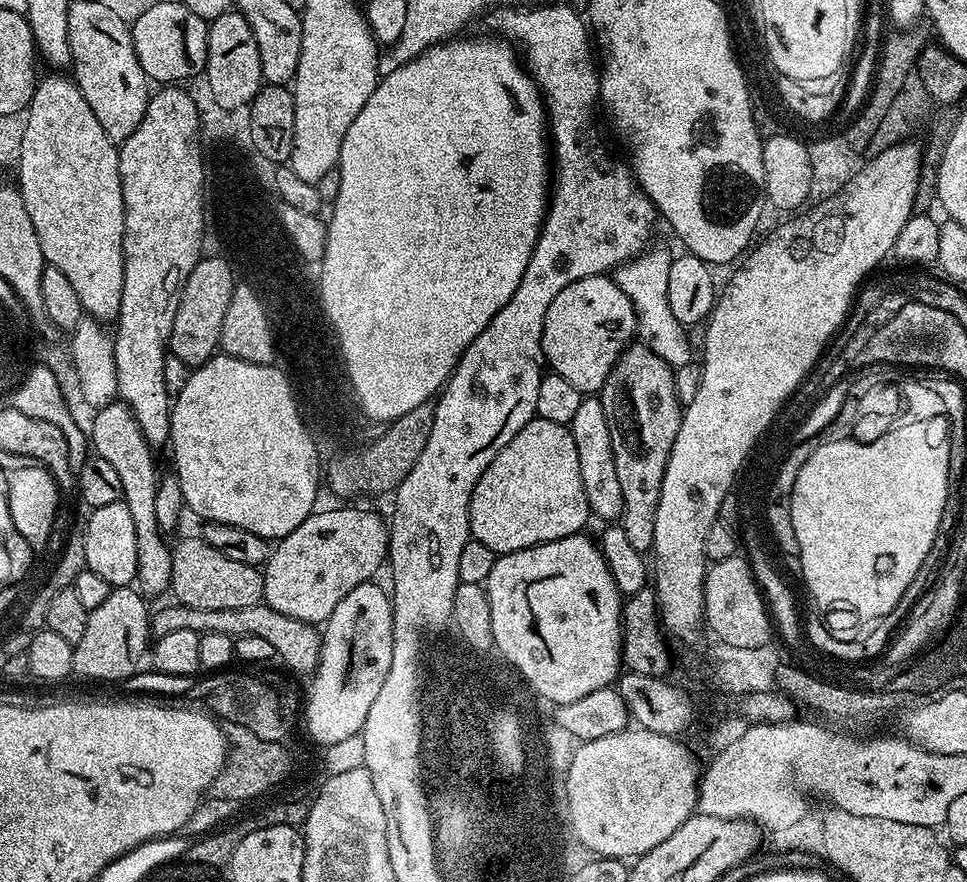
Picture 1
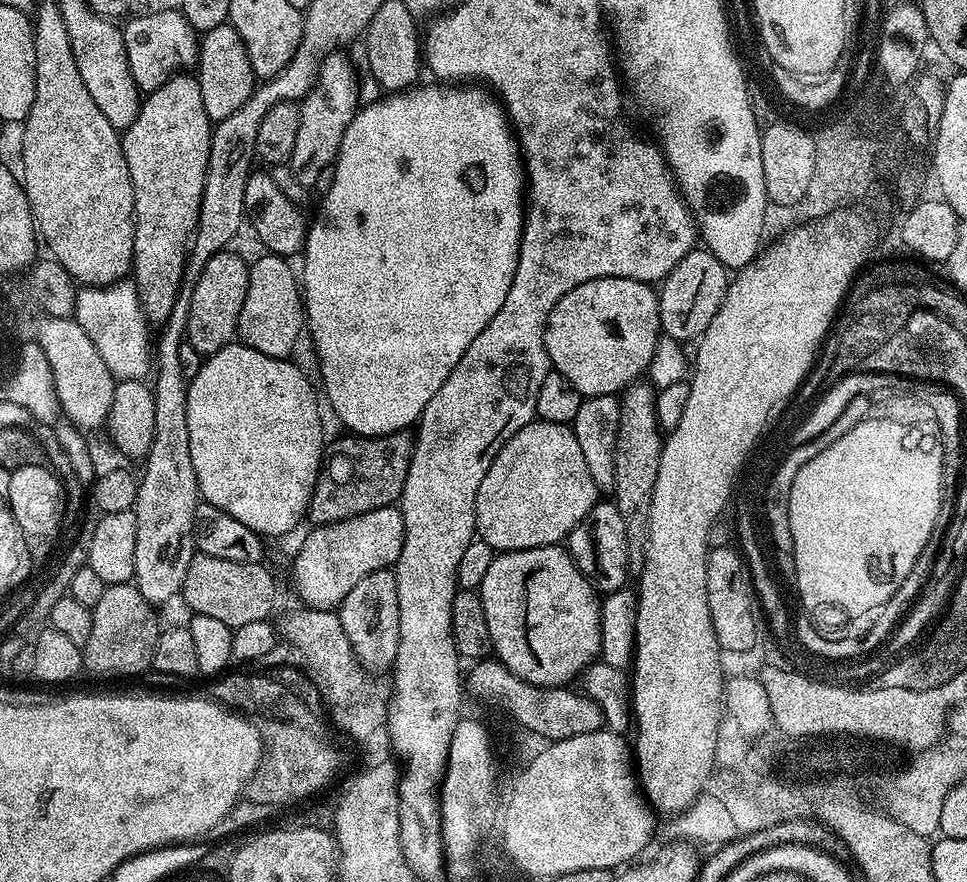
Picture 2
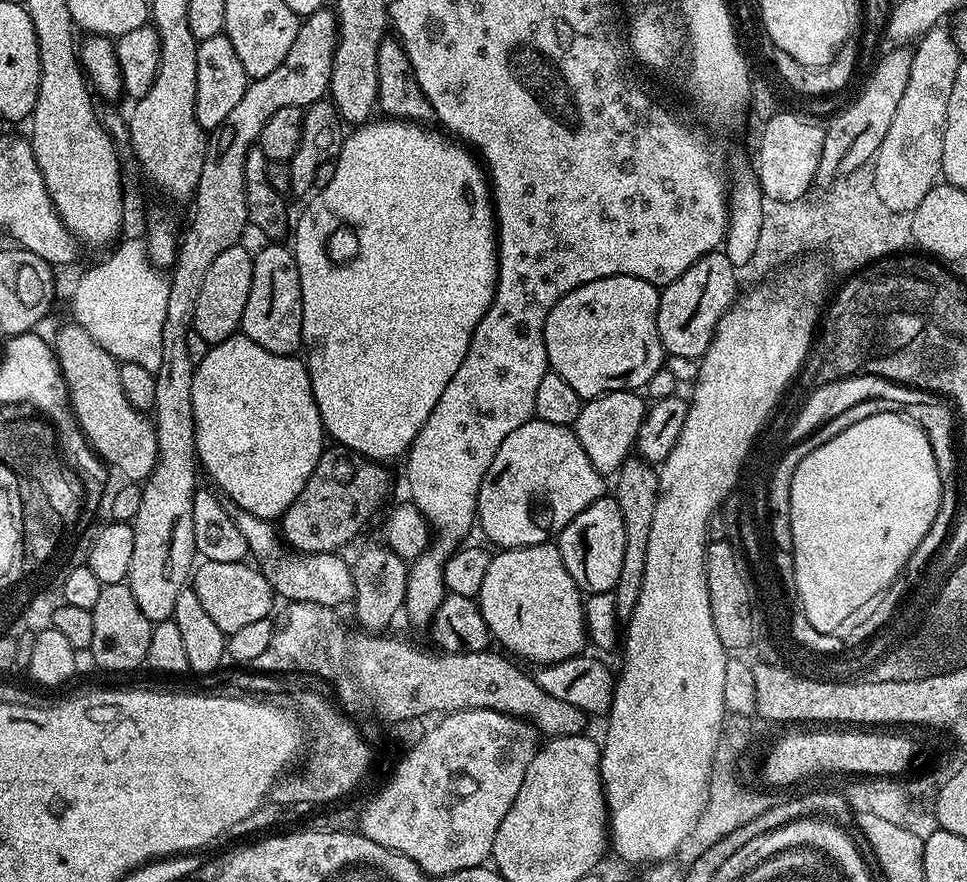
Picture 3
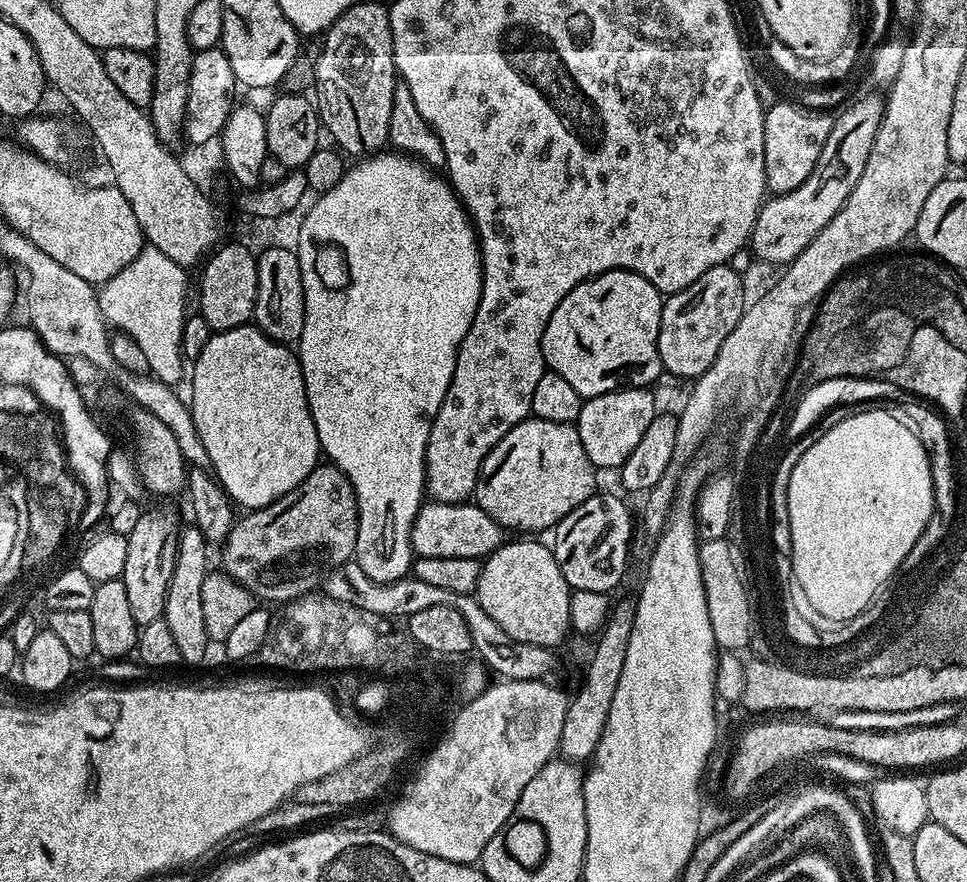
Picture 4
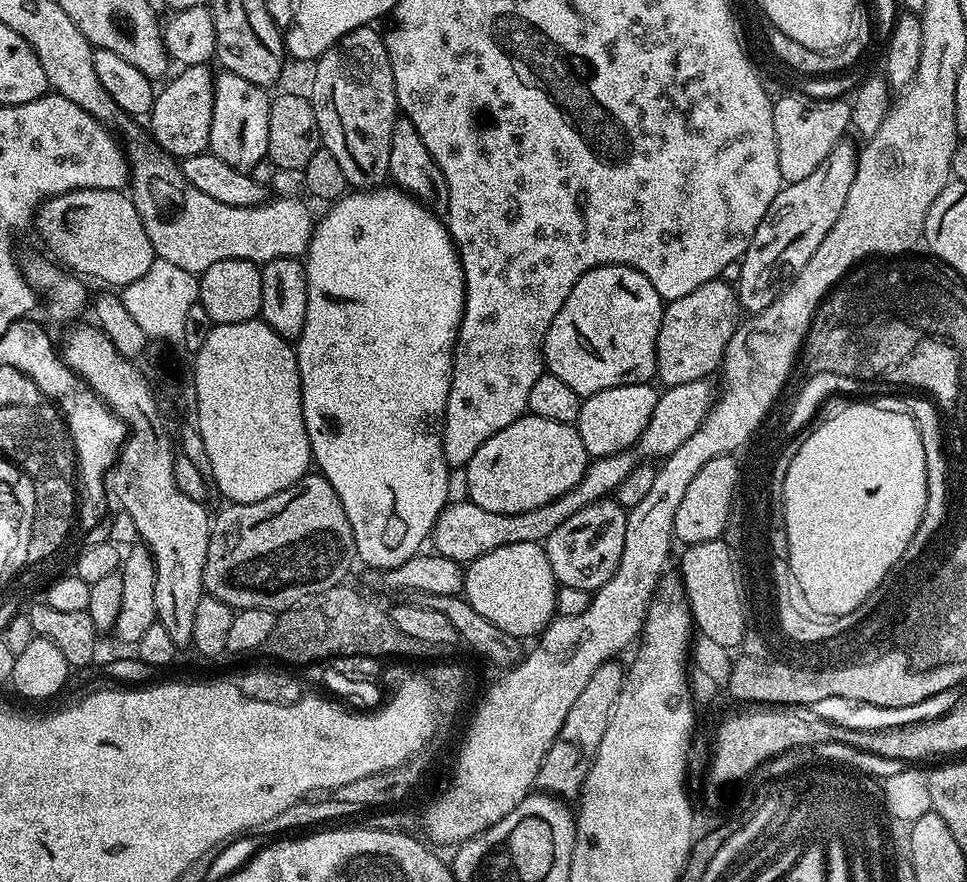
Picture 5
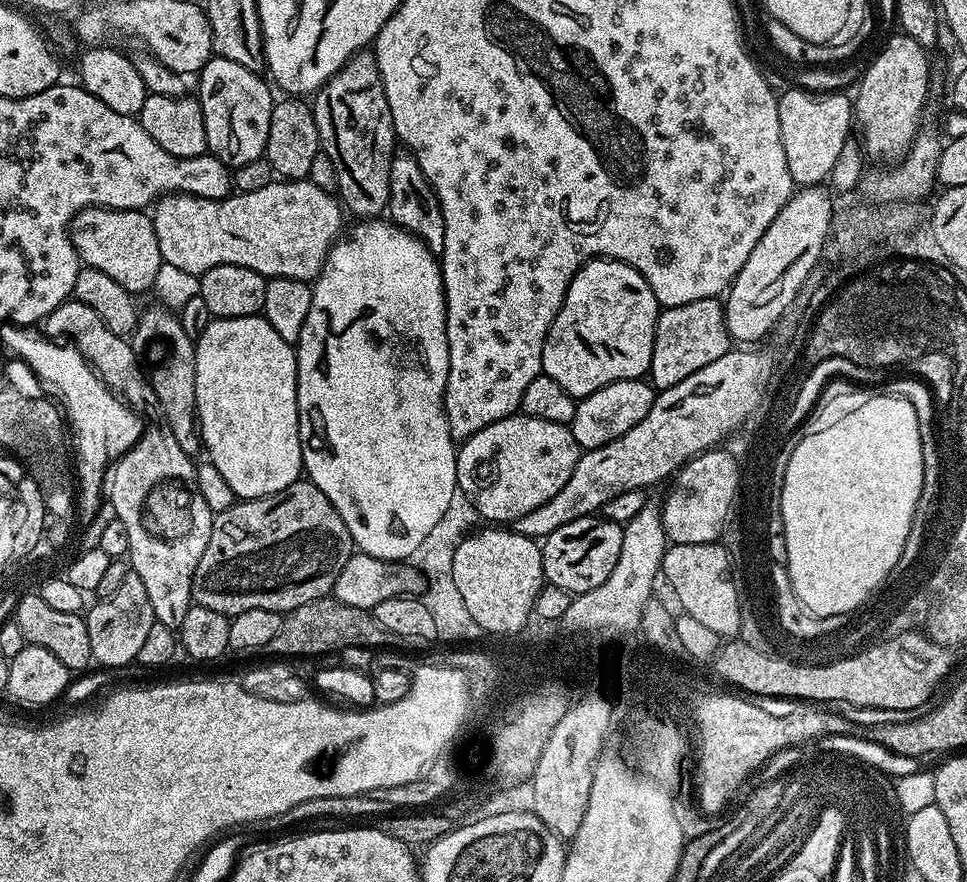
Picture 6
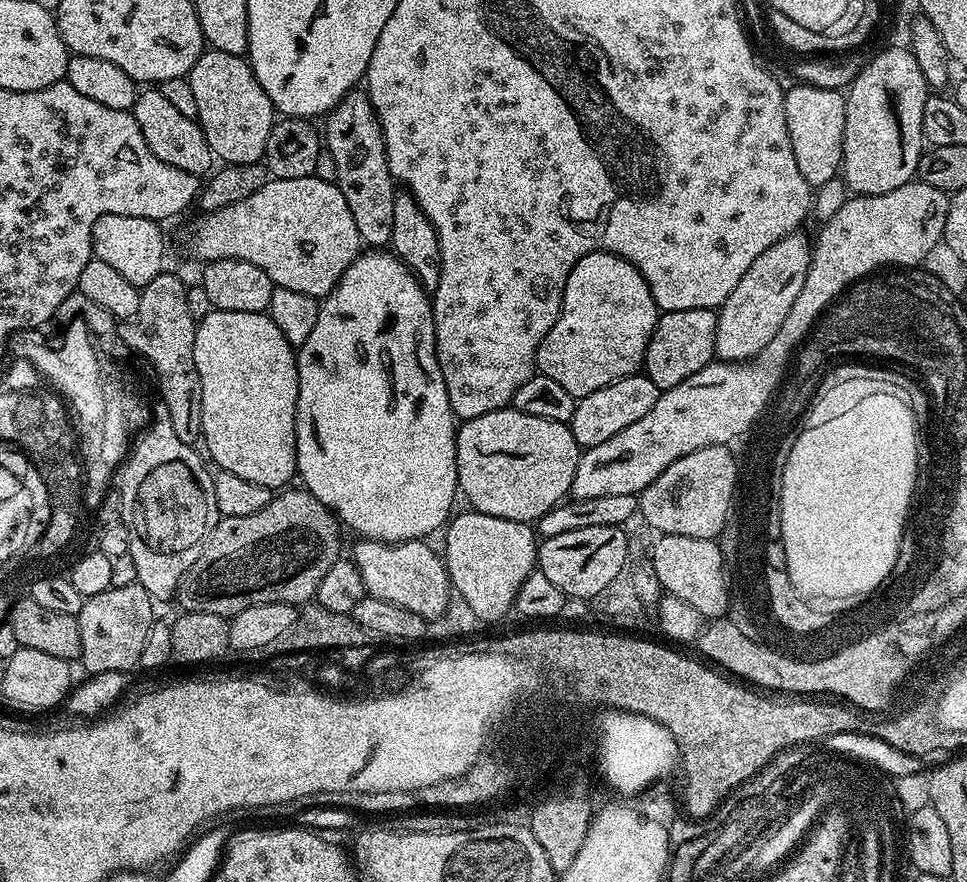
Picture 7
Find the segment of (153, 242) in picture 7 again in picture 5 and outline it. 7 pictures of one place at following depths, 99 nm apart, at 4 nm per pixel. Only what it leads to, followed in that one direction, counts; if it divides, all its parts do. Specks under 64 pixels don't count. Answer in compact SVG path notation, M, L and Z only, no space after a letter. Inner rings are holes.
M75 188L66 194L50 196L35 215L34 228L40 231L45 246L65 269L80 278L93 276L104 286L125 286L138 281L157 258L131 195L120 190Z

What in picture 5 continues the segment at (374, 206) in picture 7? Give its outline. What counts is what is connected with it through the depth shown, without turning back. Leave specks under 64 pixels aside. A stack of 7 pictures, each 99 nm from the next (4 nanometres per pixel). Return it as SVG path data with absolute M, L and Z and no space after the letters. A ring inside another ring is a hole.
M365 26L359 28L358 30L350 30L350 34L346 34L339 40L338 43L333 46L330 50L326 50L320 55L320 59L315 61L314 67L316 68L312 72L312 92L310 91L310 99L312 101L312 109L314 110L314 114L318 118L318 130L320 131L320 143L326 149L330 150L330 154L334 154L335 160L338 162L338 166L342 170L342 174L346 174L346 182L356 190L367 190L370 188L378 188L381 187L389 179L388 171L390 170L390 138L394 138L394 122L398 119L398 105L396 102L396 91L394 90L394 74L390 70L390 54L386 50L386 46L384 45L384 38L383 35L378 31L375 32L375 27L372 26Z

